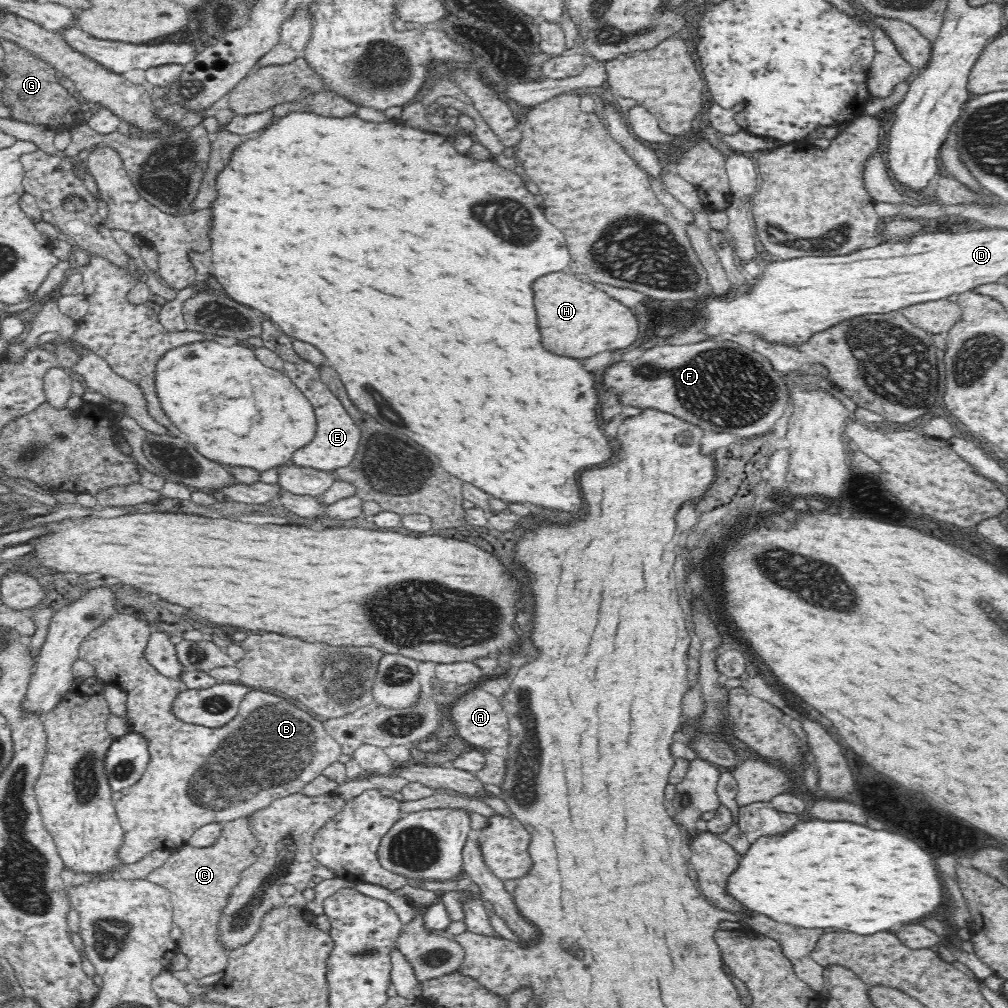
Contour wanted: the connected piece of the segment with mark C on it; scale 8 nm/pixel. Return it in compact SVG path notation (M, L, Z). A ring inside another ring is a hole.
M248 817L223 822L222 826L221 836L212 846L196 848L183 845L180 852L171 852L162 865L152 869L146 876L150 882L167 888L172 894L172 920L182 930L183 936L182 940L177 941L178 952L186 955L187 969L194 978L202 978L227 967L228 950L218 941L218 920L226 908L230 890L238 884L242 872L252 866L257 857L252 850L259 844L249 828Z

